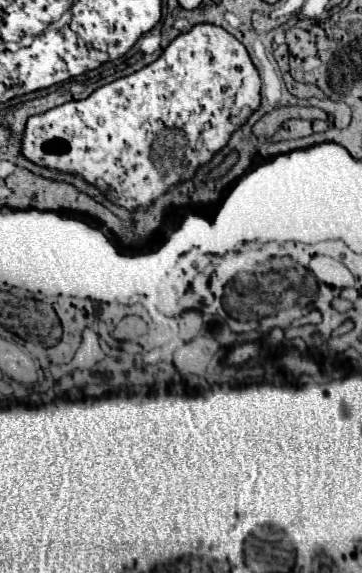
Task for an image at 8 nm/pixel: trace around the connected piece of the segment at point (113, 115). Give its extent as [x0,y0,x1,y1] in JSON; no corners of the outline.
[21,24,261,210]

